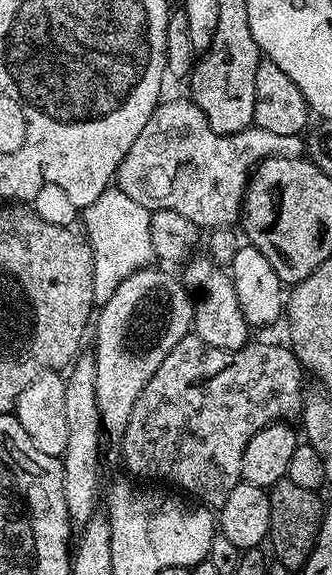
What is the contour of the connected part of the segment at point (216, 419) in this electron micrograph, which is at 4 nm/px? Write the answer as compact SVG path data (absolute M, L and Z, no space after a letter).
M192 334L183 337L171 354L159 362L159 370L151 374L151 382L143 386L143 394L139 394L131 410L131 422L127 422L127 430L121 435L119 447L125 455L128 475L142 476L145 482L166 480L178 484L182 493L190 492L185 494L206 508L221 509L223 502L227 502L227 494L242 483L241 459L247 442L268 424L288 421L301 411L303 369L292 347L282 344L250 342L232 352L207 346Z

